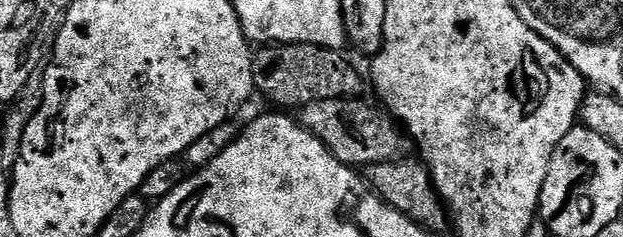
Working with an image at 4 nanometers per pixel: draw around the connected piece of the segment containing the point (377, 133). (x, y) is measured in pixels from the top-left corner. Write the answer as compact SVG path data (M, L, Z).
M344 99L318 101L305 105L301 110L301 124L312 137L316 137L324 149L339 162L340 166L386 165L394 162L399 148L405 142L404 134L394 117L382 108L362 109L359 105L350 105Z

